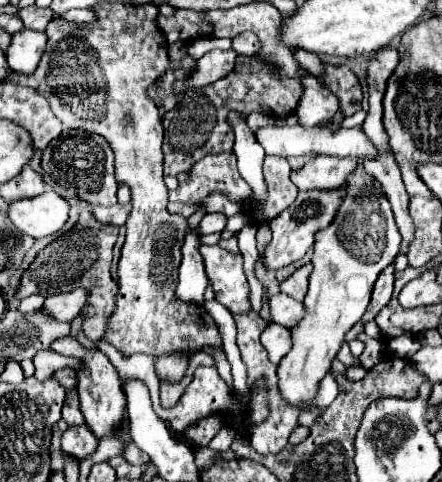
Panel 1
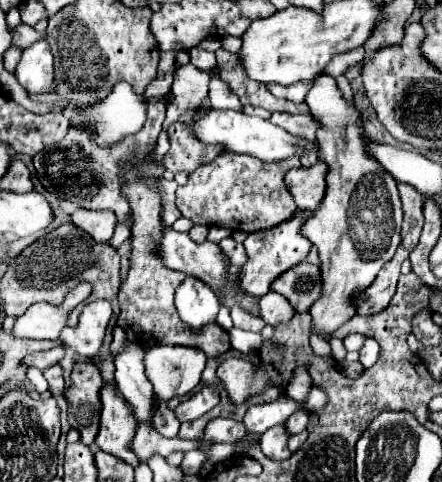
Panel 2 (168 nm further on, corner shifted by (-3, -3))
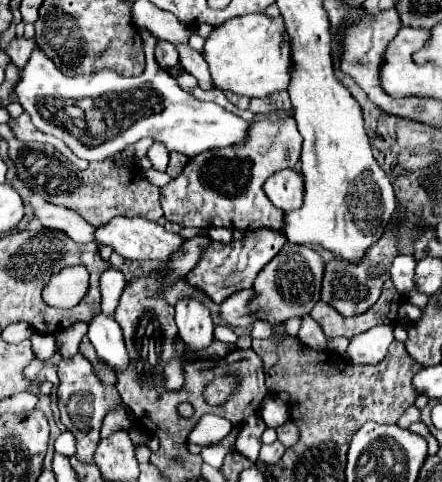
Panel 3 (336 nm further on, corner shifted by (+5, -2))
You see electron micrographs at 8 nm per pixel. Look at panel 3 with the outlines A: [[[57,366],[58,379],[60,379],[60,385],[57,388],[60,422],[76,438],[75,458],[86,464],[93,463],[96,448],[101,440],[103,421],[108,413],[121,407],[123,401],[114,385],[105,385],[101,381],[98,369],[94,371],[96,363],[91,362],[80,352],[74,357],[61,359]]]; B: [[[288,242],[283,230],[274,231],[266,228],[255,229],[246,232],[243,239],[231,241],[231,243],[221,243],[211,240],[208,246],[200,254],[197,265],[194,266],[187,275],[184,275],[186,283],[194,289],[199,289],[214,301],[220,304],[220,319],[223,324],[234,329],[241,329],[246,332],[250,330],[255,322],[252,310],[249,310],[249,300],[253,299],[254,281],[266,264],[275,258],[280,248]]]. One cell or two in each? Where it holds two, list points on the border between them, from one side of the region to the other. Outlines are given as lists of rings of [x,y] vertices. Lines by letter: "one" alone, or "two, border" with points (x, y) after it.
A: one
B: two, border (250, 289), (243, 288), (233, 291), (218, 303)

